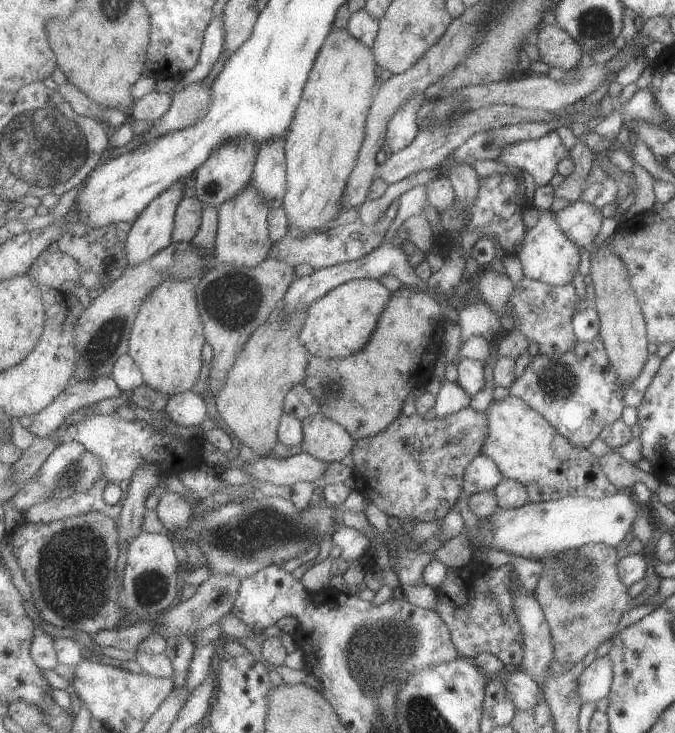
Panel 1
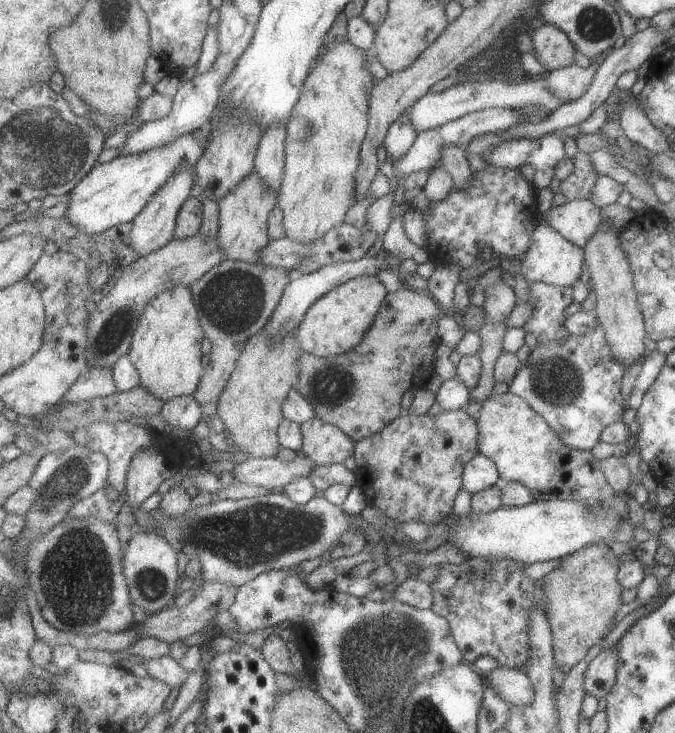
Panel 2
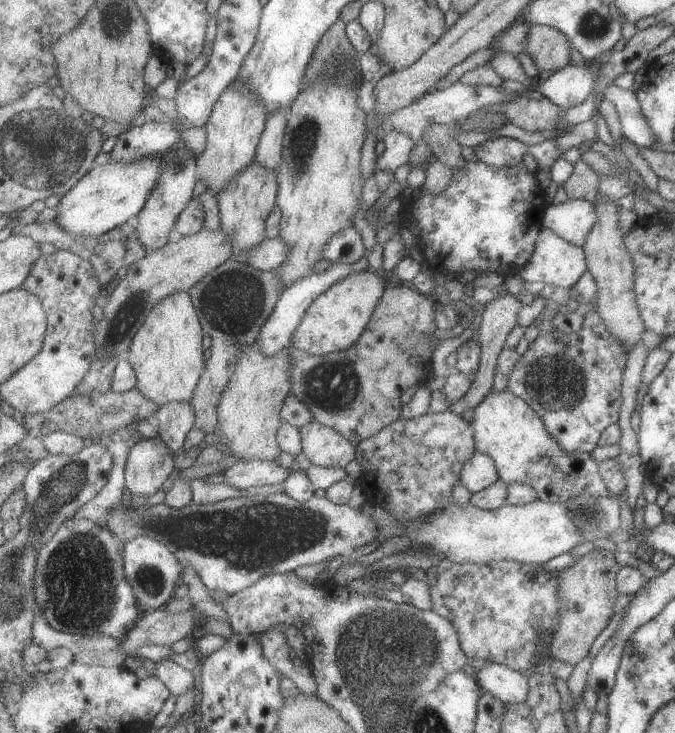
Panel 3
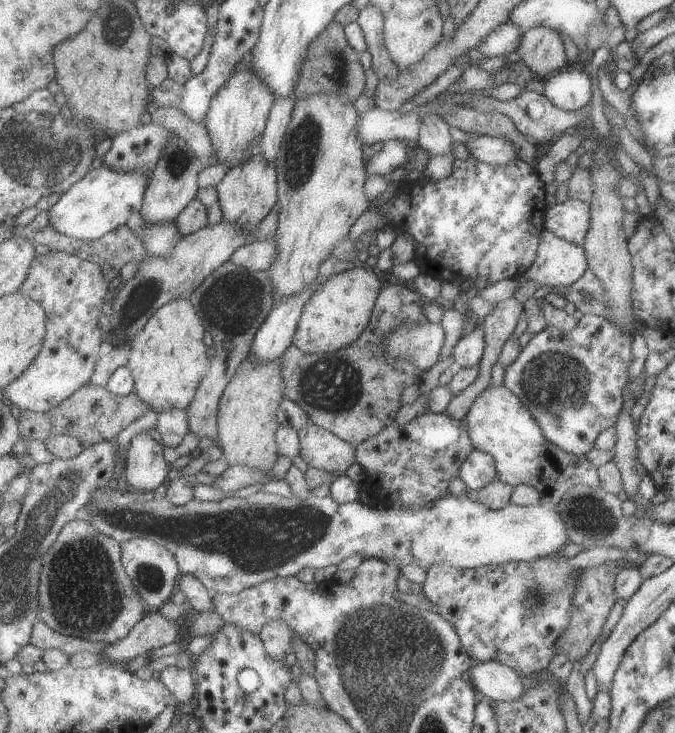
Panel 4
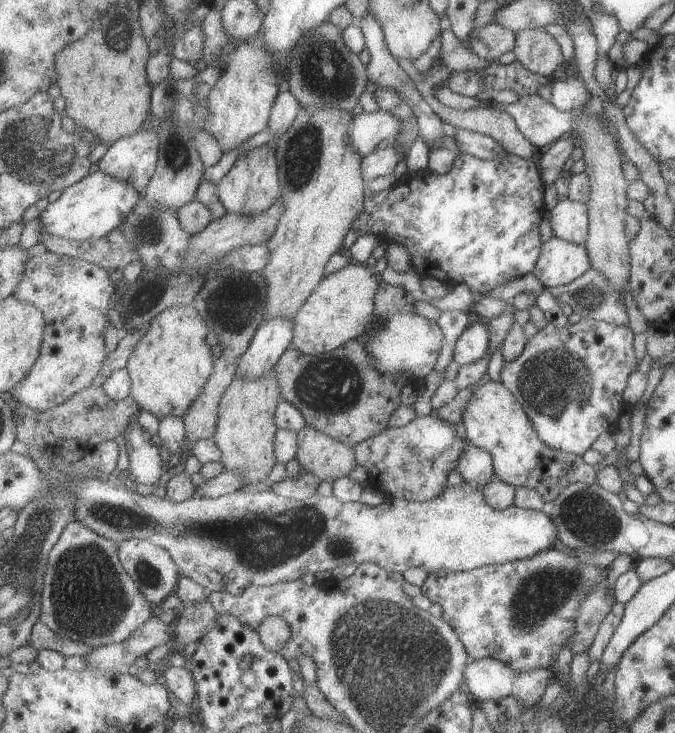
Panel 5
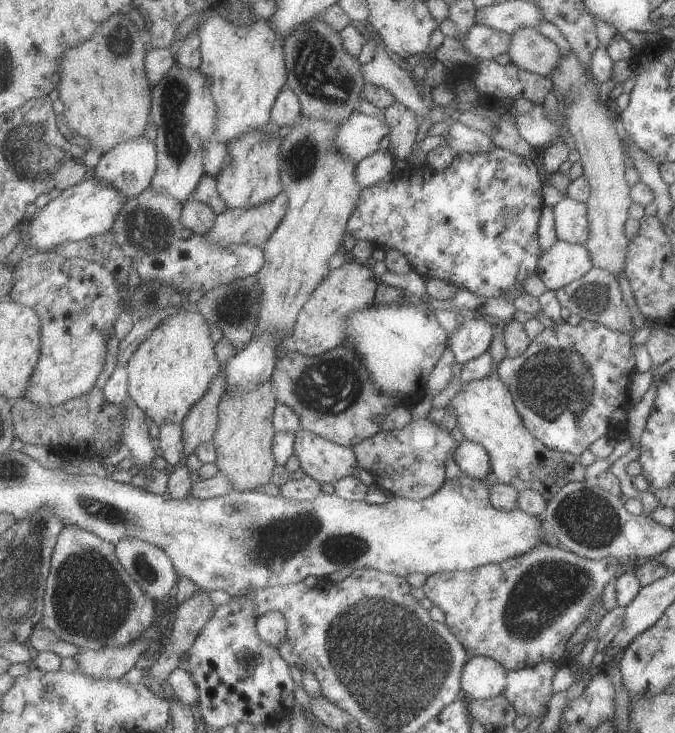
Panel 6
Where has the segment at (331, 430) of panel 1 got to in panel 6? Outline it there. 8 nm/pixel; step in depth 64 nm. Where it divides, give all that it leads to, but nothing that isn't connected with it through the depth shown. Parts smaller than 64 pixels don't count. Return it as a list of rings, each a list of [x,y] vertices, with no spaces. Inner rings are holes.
[[[303,428],[296,433],[294,449],[303,472],[323,484],[333,485],[345,477],[351,477],[360,466],[354,449]]]

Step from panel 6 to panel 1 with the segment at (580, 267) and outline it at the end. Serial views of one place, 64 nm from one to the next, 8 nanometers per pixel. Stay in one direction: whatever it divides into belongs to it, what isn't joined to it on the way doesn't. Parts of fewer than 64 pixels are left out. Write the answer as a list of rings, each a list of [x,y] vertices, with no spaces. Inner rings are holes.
[[[543,210],[537,224],[527,231],[525,244],[517,255],[523,264],[524,276],[551,285],[563,286],[571,284],[575,274],[579,272],[581,247],[565,234],[553,212]]]

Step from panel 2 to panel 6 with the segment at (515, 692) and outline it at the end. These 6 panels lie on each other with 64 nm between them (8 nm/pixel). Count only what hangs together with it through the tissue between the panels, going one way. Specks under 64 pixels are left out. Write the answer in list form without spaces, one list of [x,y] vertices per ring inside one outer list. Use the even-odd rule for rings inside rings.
[[[479,655],[468,660],[462,676],[462,690],[469,699],[499,696],[508,686],[507,670],[498,660]]]

